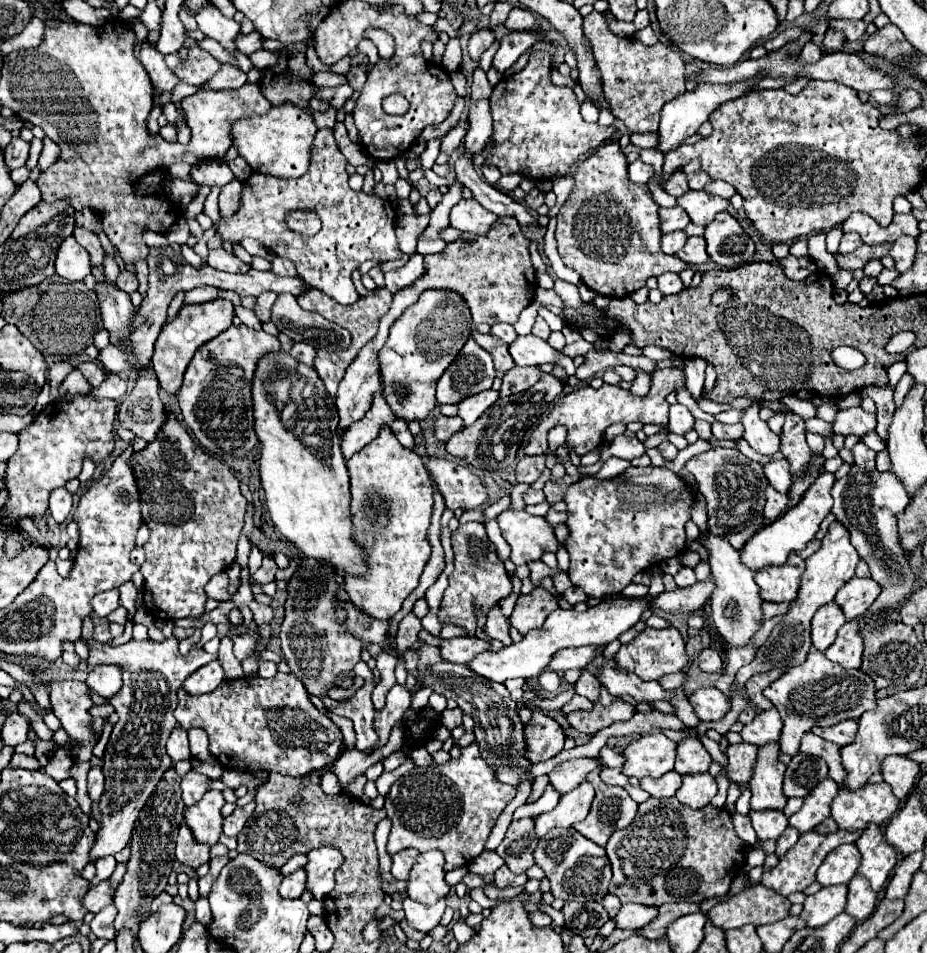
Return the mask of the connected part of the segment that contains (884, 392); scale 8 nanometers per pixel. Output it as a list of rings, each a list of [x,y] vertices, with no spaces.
[[[866,386],[862,388],[862,394],[872,398],[876,402],[876,416],[878,416],[878,426],[876,426],[876,434],[888,442],[888,428],[890,428],[890,422],[892,422],[892,416],[894,416],[894,392],[890,386]]]

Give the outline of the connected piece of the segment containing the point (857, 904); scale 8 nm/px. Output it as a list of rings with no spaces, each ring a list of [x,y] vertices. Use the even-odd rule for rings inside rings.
[[[856,874],[848,884],[848,904],[844,912],[856,918],[858,922],[862,922],[864,918],[868,918],[874,912],[874,906],[876,906],[874,890],[870,888],[866,878]]]

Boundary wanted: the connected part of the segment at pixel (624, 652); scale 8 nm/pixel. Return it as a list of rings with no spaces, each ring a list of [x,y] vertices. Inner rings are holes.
[[[646,628],[642,634],[638,634],[630,644],[622,644],[620,650],[616,652],[618,666],[634,672],[642,680],[660,680],[666,674],[680,672],[688,664],[688,654],[686,654],[686,644],[684,638],[676,628],[666,628],[666,630],[656,630],[656,628]]]

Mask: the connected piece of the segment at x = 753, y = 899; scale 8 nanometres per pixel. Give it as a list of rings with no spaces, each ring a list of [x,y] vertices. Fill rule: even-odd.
[[[755,884],[732,896],[730,900],[716,904],[708,912],[708,918],[714,926],[722,930],[732,930],[744,924],[760,926],[778,922],[789,915],[790,907],[791,903],[787,897],[763,884]]]

